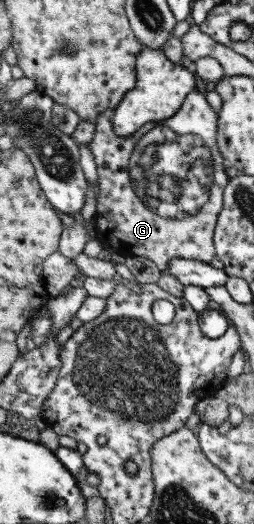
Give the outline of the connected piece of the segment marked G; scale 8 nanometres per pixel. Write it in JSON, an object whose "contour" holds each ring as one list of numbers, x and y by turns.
{"contour":[[199,87,197,90,189,92,179,106,179,109,171,117,168,117,163,121,145,123,130,137,116,137,110,127,110,121,104,116,103,111,97,113,97,115,98,121,94,121,95,132,92,141,89,141,89,144,87,144,90,152,93,154,97,174,97,197,95,212,91,221,93,224,94,239,96,239,101,245,106,245,112,251,115,251,119,256,145,257,152,263,155,263,155,266,162,273,167,270,167,263,169,263,171,259,197,260,209,264,209,261,214,258,212,240,213,229,215,227,217,216,222,208,222,191,228,178,227,175,225,175,225,169,223,169,223,157,221,157,221,153,217,151,217,145,215,145,217,114,215,114,213,109,207,104,204,92,201,88]]}

